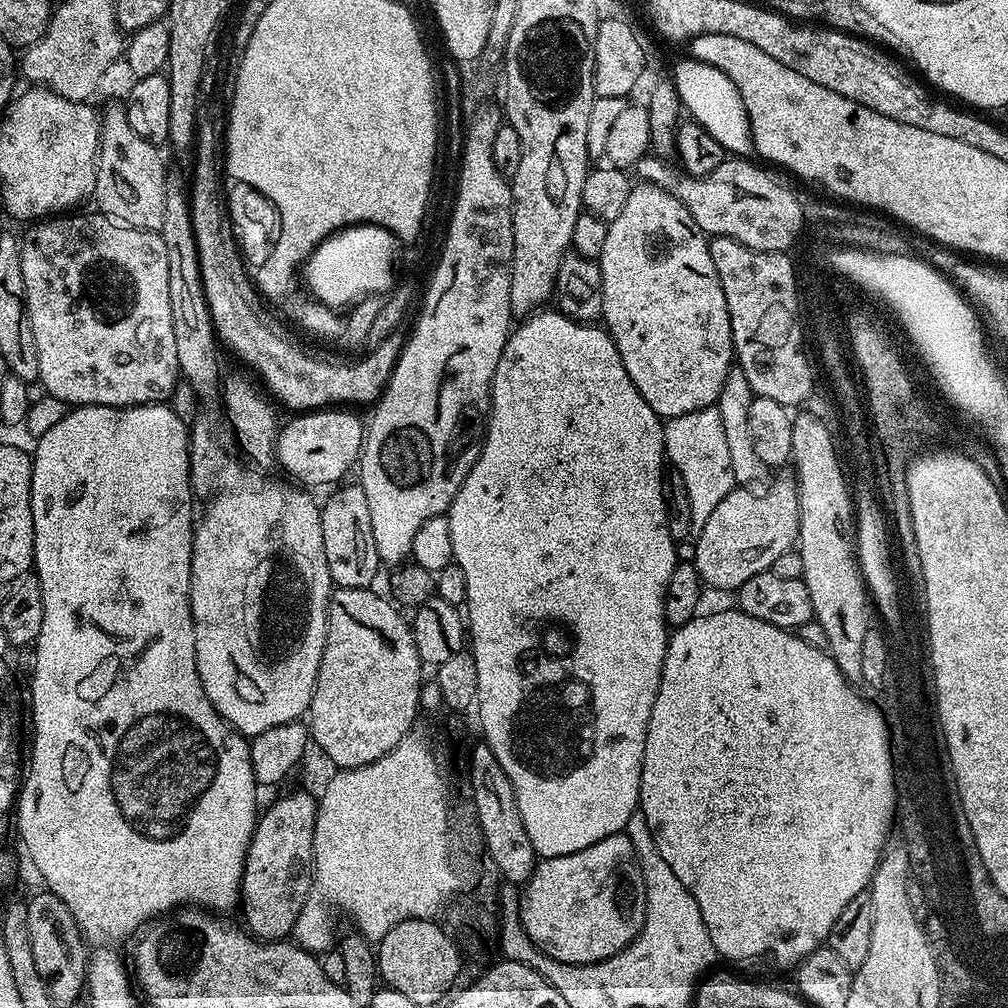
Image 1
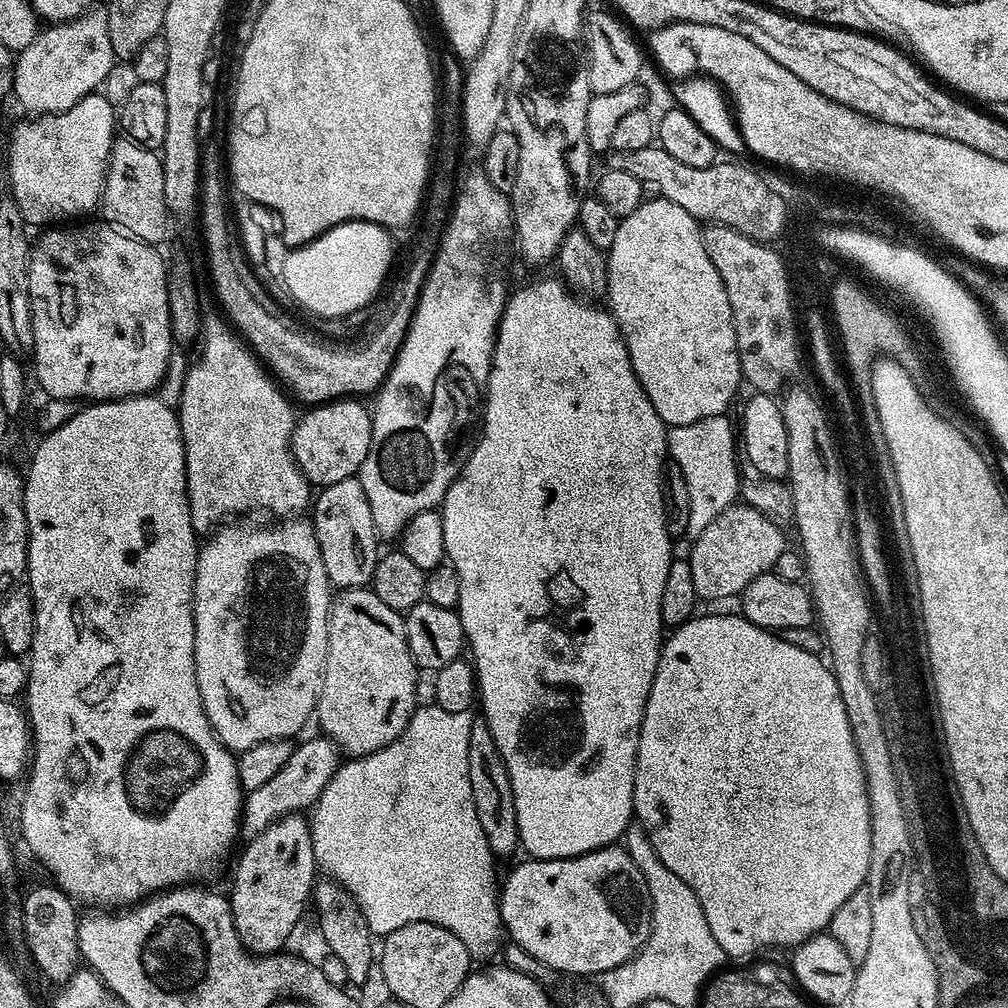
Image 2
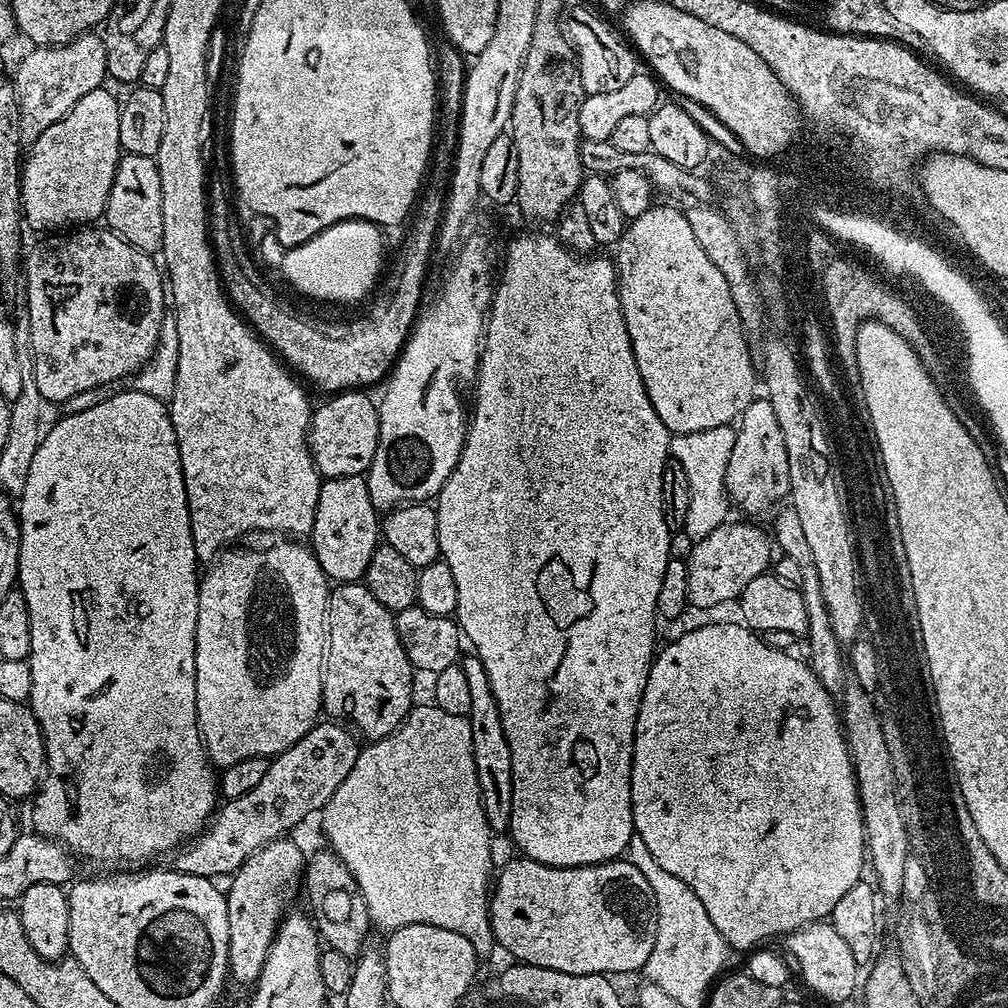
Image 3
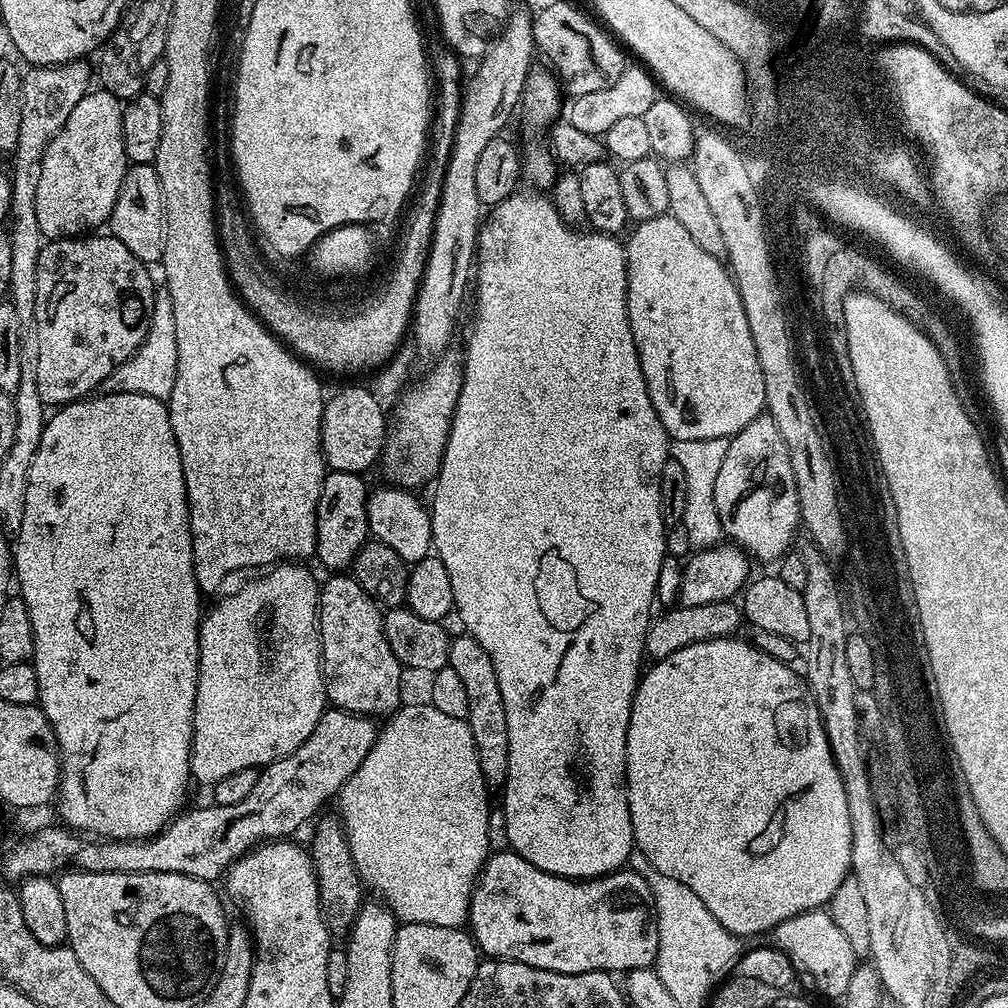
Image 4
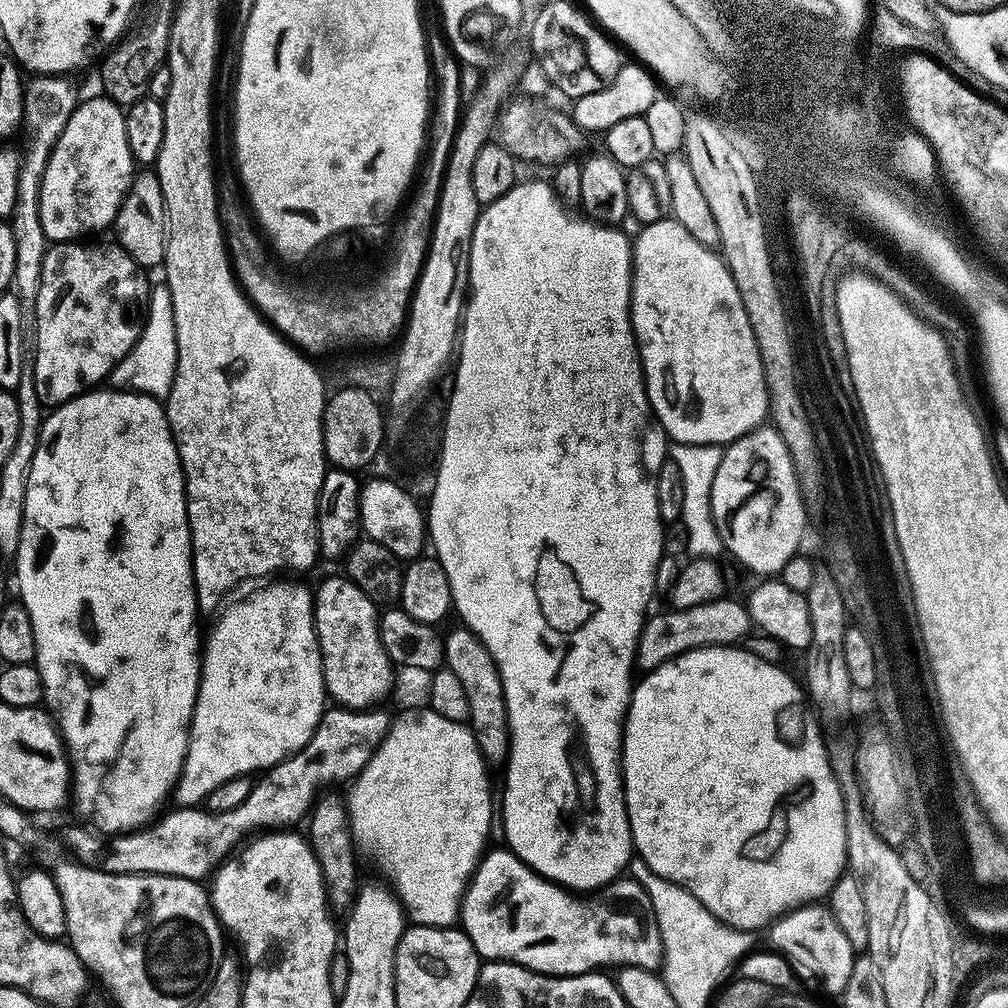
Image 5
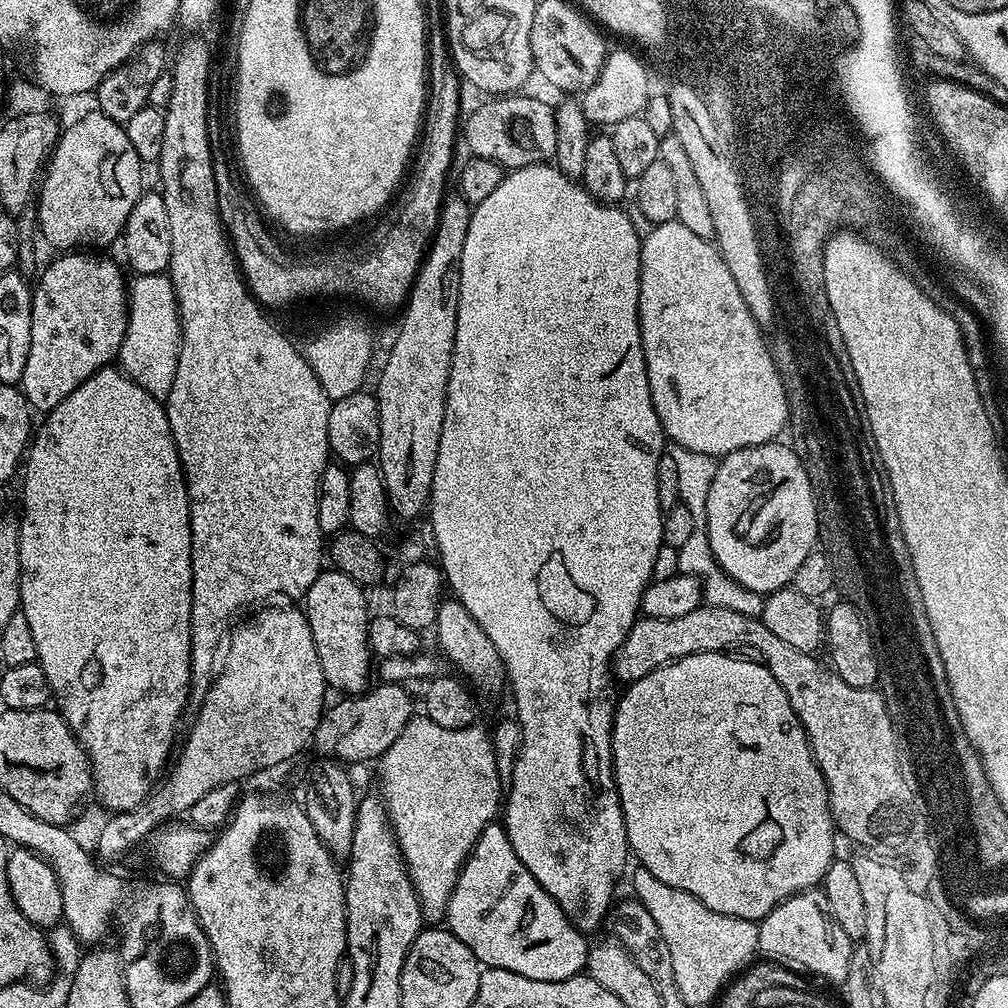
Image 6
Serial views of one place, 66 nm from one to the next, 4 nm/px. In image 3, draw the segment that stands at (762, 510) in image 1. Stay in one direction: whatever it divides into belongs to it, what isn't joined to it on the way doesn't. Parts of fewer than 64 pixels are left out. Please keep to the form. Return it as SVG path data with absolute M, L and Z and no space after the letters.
M725 522L718 530L706 534L706 538L695 541L687 556L688 565L688 602L696 608L716 608L719 604L735 601L746 590L754 578L765 575L773 563L773 545L767 531L755 528L755 523L732 524Z

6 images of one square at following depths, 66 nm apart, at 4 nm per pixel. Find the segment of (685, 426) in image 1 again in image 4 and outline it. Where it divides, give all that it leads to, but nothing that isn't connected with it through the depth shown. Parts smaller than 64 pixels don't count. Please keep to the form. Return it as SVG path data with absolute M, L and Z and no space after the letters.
M672 440L670 444L671 459L676 460L686 474L686 514L683 525L692 548L696 550L714 548L724 536L724 527L718 518L718 506L714 506L714 482L718 482L718 470L722 470L727 449L728 440Z

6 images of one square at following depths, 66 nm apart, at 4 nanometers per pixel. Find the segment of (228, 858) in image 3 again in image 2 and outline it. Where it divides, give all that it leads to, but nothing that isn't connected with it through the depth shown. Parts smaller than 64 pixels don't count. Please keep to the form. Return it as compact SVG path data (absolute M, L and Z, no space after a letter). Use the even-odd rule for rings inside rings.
M316 734L313 740L305 744L297 743L293 747L290 758L270 782L258 786L258 790L247 793L240 814L240 832L245 837L251 838L262 834L266 826L274 821L281 820L283 816L303 813L315 805L316 800L326 790L330 778L335 774L342 763L342 753L333 740L323 734ZM305 808L305 810L303 809Z

